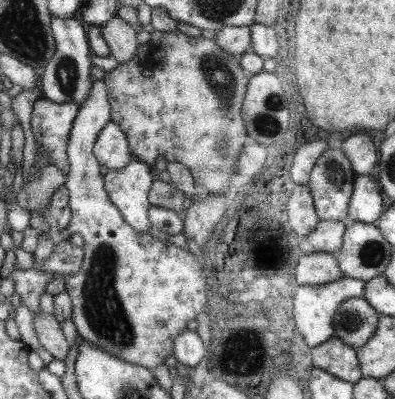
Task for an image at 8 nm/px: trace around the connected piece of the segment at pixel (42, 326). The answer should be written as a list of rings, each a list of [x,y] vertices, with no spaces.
[[[37,309],[34,313],[35,335],[39,339],[40,346],[48,350],[55,359],[63,361],[67,358],[69,344],[62,332],[61,324],[49,314]]]

